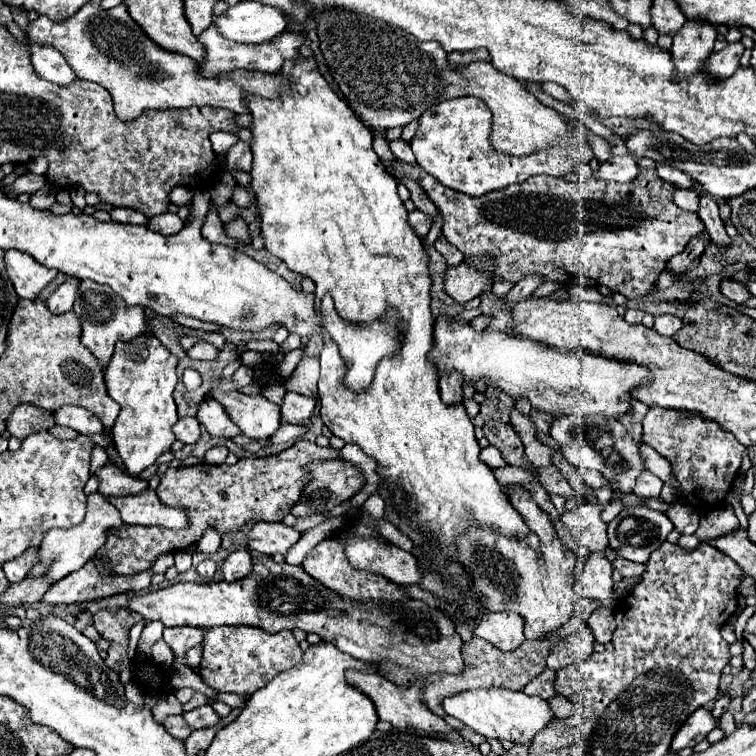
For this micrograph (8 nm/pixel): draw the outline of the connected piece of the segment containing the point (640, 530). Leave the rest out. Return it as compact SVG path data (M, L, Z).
M623 506L623 510L609 522L607 536L609 536L609 546L617 552L617 556L637 564L647 564L651 552L655 552L655 548L659 548L665 542L671 530L673 524L665 514L645 506Z

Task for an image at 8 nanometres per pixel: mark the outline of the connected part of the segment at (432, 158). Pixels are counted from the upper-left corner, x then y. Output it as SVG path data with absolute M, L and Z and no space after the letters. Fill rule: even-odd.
M455 98L431 106L419 118L419 128L411 140L417 164L443 186L469 194L483 196L491 190L501 190L511 184L525 182L535 174L565 176L573 170L571 156L557 148L539 150L529 156L511 156L495 150L489 142L491 134L491 110L479 98Z

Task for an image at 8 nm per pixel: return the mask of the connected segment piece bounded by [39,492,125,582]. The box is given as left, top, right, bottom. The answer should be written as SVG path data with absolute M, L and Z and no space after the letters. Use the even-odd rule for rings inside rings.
M99 492L89 494L89 506L87 506L87 516L79 526L73 528L53 528L45 534L43 544L41 544L41 562L51 562L49 564L49 576L53 582L69 576L71 572L79 570L87 560L91 560L99 548L107 540L107 532L113 528L123 528L123 520L119 516L119 510Z

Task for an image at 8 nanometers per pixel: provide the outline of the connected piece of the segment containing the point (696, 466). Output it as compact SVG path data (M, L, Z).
M651 406L643 418L643 442L671 462L679 494L687 496L693 492L693 496L709 496L709 500L723 500L725 492L733 486L743 454L747 452L747 448L739 444L731 432L719 428L715 420L707 420L699 412L659 406Z

